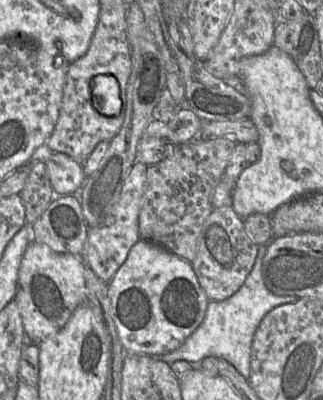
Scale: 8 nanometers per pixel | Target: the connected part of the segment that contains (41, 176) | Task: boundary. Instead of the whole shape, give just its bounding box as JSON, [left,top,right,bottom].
[20,161,56,225]

